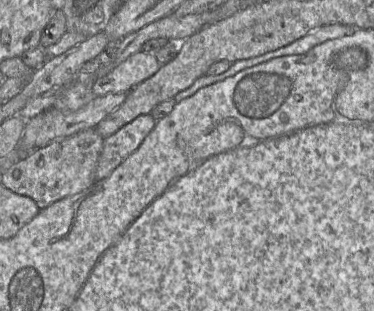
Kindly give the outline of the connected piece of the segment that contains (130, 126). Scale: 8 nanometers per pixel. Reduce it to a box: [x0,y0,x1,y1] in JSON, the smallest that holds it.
[94,114,156,182]

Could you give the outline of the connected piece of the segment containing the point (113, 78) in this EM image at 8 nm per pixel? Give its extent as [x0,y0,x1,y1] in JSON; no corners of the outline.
[92,50,161,96]

